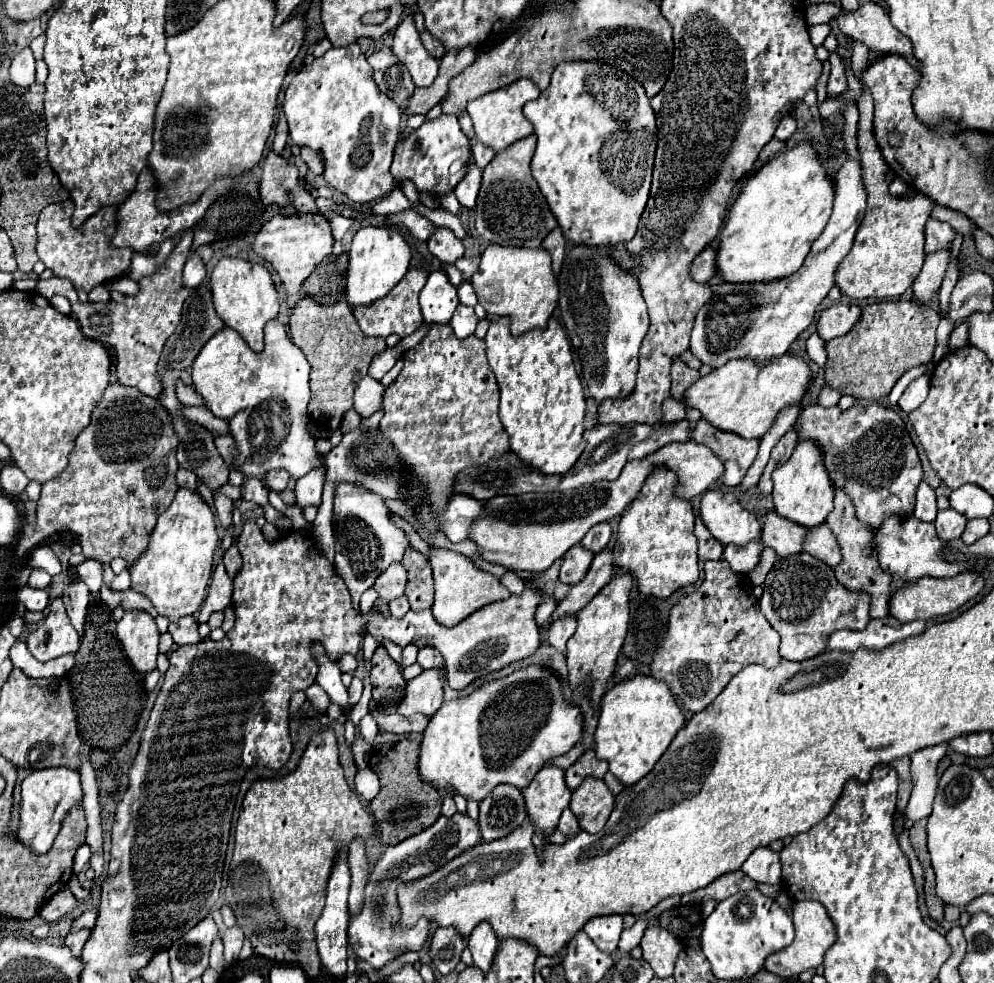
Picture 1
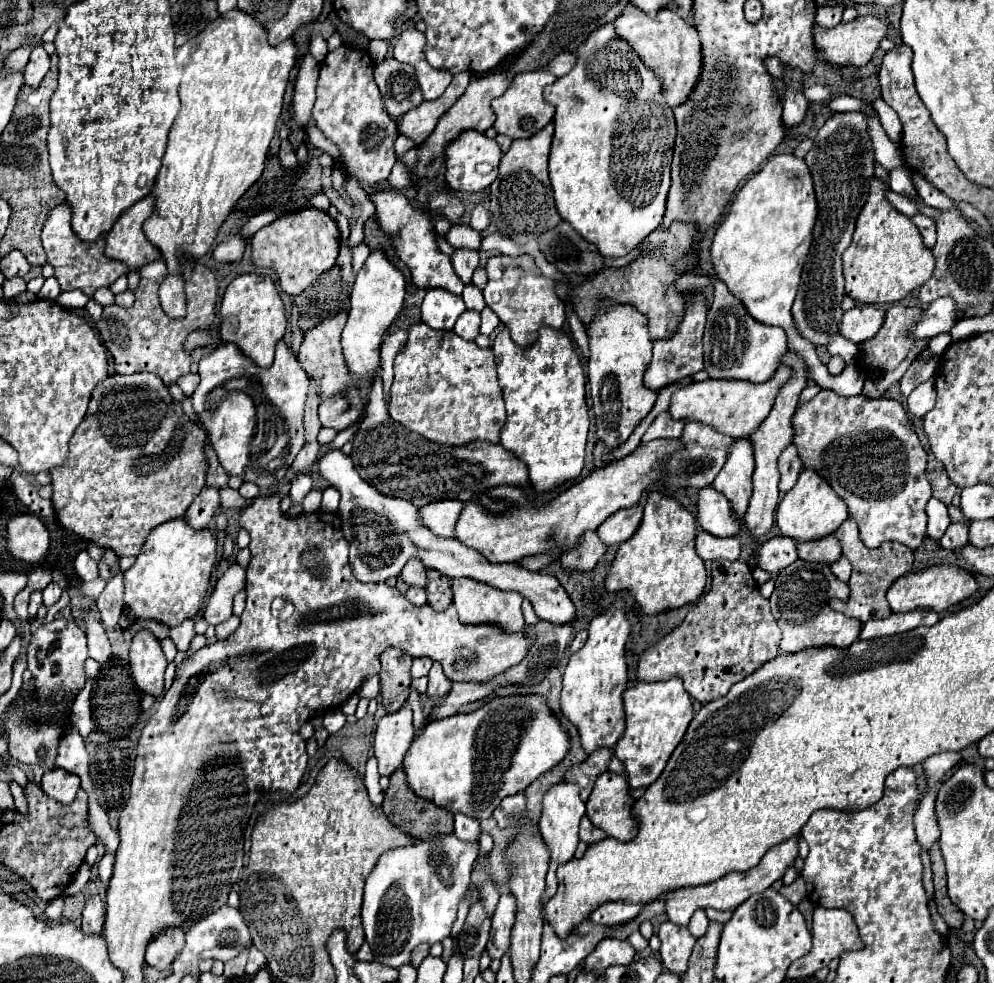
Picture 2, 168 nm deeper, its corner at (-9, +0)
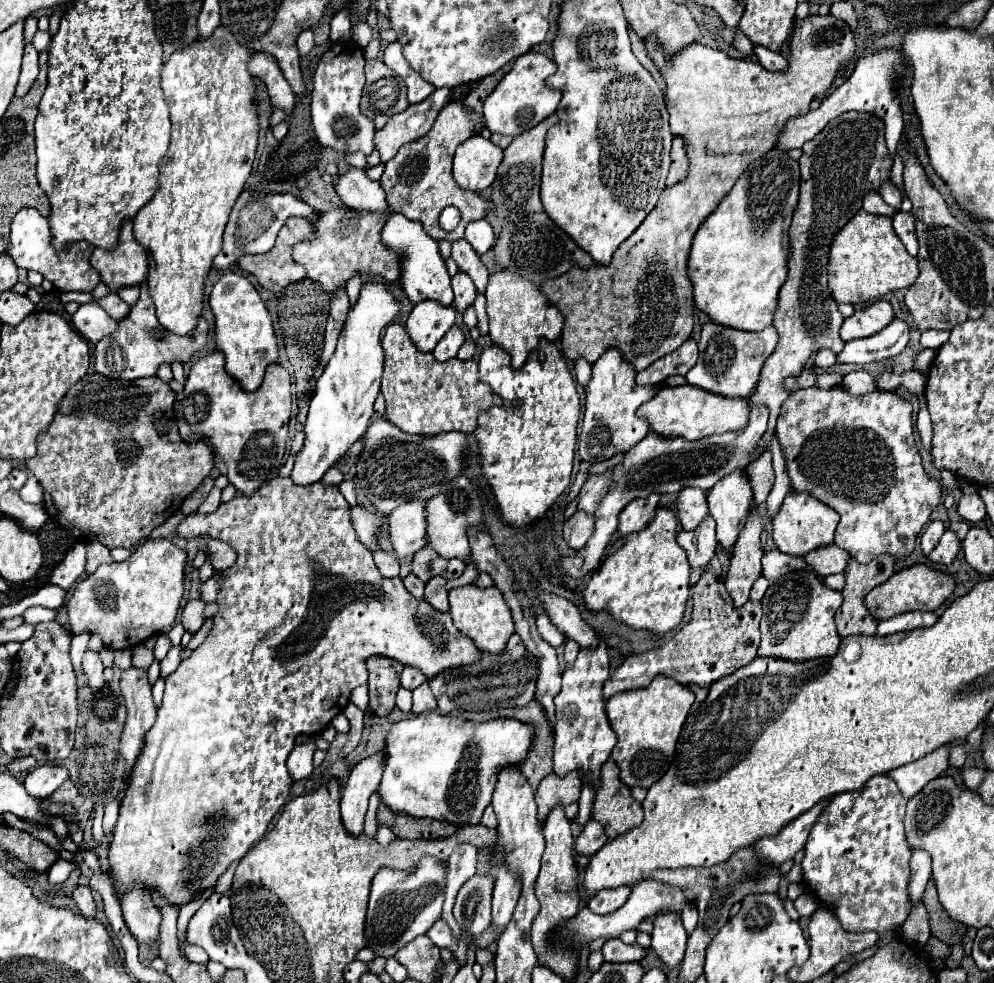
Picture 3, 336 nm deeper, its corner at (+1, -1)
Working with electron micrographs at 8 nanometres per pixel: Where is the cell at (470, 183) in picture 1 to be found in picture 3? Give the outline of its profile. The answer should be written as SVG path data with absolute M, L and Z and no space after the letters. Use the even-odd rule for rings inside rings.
M476 220L476 222L470 222L470 226L466 228L466 240L472 244L476 254L482 256L494 246L496 236L492 232L492 226L486 220Z

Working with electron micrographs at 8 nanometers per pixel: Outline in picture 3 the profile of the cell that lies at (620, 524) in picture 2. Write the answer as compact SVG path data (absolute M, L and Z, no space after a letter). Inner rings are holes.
M650 494L646 498L632 500L620 514L618 532L626 536L626 534L640 532L642 528L646 528L646 524L650 524L650 520L658 508L658 502L660 502L660 494Z

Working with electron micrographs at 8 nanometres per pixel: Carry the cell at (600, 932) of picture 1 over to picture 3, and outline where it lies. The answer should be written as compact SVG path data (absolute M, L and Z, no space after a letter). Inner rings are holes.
M612 888L612 890L602 890L596 892L592 896L592 900L588 902L588 908L594 914L610 914L614 910L618 910L630 896L632 888Z

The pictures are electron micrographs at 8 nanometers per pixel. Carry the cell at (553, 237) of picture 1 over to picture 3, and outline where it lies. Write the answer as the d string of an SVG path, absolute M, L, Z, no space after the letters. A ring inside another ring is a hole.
M582 358L576 362L576 380L584 388L586 382L590 382L590 364L584 362Z

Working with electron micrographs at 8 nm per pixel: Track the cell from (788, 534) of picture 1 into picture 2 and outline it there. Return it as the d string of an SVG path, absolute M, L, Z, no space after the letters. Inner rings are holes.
M834 535L816 539L816 541L804 541L804 543L798 543L796 547L798 547L798 559L814 561L814 563L830 565L842 555L842 547L840 543L836 543Z

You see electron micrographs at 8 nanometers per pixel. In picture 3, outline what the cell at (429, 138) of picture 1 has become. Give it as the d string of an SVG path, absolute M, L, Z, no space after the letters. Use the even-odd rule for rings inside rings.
M470 136L456 150L454 180L460 188L482 192L494 182L500 162L502 148L482 136Z

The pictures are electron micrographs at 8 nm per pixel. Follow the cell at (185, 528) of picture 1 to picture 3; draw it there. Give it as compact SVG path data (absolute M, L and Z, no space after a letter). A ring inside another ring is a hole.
M148 540L128 560L100 566L94 574L80 580L66 602L70 632L98 634L106 648L128 650L156 632L168 630L178 614L184 596L186 552L170 540Z

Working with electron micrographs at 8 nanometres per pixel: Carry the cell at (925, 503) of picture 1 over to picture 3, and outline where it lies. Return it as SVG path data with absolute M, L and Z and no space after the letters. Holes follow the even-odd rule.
M932 520L928 524L928 528L924 530L922 538L920 538L920 546L922 546L922 552L928 556L932 552L932 548L938 544L940 536L944 534L944 524L940 520Z

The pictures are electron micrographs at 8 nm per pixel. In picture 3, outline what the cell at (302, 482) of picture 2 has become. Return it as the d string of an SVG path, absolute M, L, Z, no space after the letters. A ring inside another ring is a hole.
M364 284L358 304L348 312L348 320L342 328L338 346L324 374L318 378L316 392L310 402L308 418L304 424L304 446L296 454L292 482L308 486L320 482L328 468L332 468L348 448L360 440L368 428L374 412L374 402L380 392L384 354L380 346L380 332L398 314L396 298L386 290L384 284Z

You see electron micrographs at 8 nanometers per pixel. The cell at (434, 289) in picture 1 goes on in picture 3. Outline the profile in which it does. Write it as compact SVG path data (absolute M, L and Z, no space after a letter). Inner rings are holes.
M424 300L410 312L406 332L420 352L432 352L440 338L454 324L454 316L456 312L452 306L446 308L434 300Z

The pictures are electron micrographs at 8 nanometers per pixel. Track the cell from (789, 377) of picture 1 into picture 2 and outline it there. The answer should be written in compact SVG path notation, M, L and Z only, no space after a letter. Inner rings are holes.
M780 365L776 373L766 383L748 383L740 379L706 379L700 383L690 383L688 387L678 389L670 399L670 415L674 419L702 421L714 427L718 433L732 435L736 439L750 437L752 431L764 423L772 403L780 391L780 387L792 377L792 369L788 365Z

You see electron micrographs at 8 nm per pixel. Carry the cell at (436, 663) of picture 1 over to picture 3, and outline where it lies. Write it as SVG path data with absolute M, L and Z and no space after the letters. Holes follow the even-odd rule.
M428 684L418 686L412 692L412 696L414 696L414 706L412 706L412 712L414 714L422 714L422 712L428 712L428 710L436 710L436 700L434 700Z

